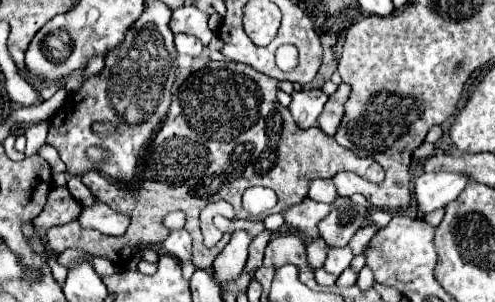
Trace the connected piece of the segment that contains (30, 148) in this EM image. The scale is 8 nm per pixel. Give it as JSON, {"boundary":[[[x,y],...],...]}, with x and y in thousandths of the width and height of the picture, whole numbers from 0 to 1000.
{"boundary":[[[95,404],[67,411],[63,424],[55,424],[51,450],[55,450],[51,517],[67,517],[67,510],[75,510],[75,503],[79,503],[79,490],[91,477],[91,450],[95,450]]]}

